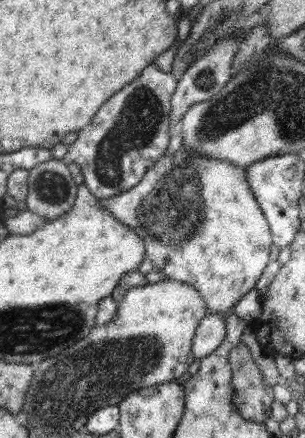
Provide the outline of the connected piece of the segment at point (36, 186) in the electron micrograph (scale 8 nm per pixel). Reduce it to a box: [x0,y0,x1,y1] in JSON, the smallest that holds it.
[27,158,79,220]

